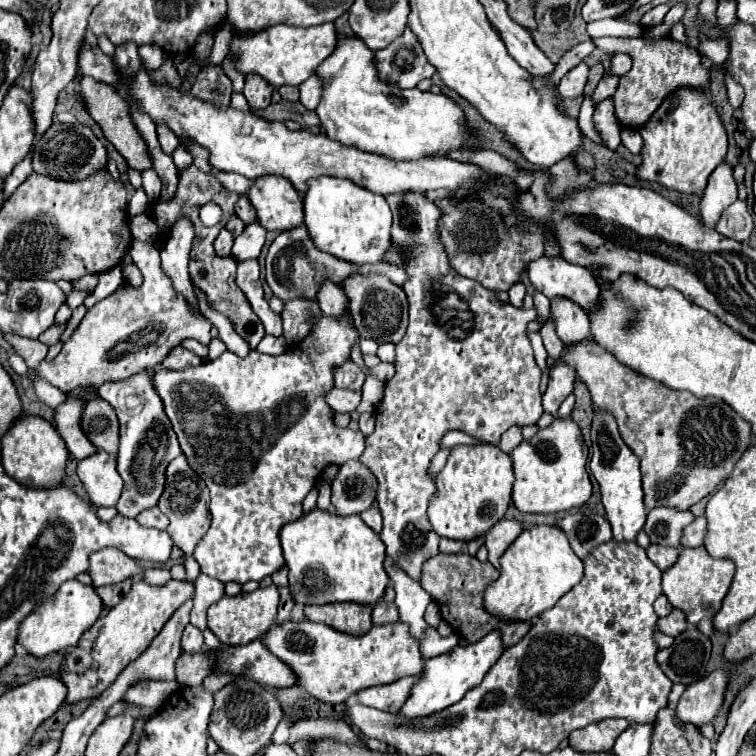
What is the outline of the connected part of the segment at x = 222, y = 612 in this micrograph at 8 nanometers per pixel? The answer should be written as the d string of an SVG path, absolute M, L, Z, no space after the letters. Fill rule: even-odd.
M276 586L258 588L250 594L240 592L238 596L226 594L208 608L207 627L220 638L222 644L248 644L270 630L270 626L276 620L276 610L278 610Z

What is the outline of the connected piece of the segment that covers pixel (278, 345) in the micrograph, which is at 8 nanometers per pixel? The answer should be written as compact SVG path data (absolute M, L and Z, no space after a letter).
M266 334L262 338L262 342L258 344L258 350L264 352L264 354L282 354L286 350L286 340L282 336L272 336L272 334Z

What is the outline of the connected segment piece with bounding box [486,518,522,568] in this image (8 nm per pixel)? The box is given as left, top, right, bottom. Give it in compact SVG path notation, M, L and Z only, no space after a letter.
M500 520L492 530L486 534L486 548L488 548L488 562L494 568L500 568L500 556L506 552L506 548L514 542L514 538L522 532L520 522L516 520Z

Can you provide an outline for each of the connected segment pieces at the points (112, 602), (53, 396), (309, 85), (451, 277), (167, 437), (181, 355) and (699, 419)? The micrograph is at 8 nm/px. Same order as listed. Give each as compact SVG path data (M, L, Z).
M126 578L124 582L118 582L112 586L100 586L96 588L96 592L100 592L100 598L104 598L104 606L112 608L130 592L130 586L132 586L132 578Z
M38 380L38 382L34 384L34 390L36 390L38 400L40 400L42 404L50 406L50 408L56 408L58 404L62 404L62 402L66 400L66 394L60 392L60 388L56 388L56 386L52 386L52 384L44 382L44 380Z
M312 76L308 82L300 86L300 102L308 110L314 110L320 104L320 94L322 94L322 80L318 76Z
M390 194L386 198L394 214L392 242L398 248L404 260L402 268L408 274L402 290L410 302L410 324L404 340L396 344L396 376L386 382L382 404L376 410L376 430L366 438L366 450L360 456L360 462L378 478L376 500L384 518L380 538L386 544L386 552L398 568L420 582L422 564L440 554L440 536L432 530L426 516L428 502L434 494L434 482L428 478L426 470L438 452L440 438L450 430L462 430L476 440L498 444L500 436L510 426L536 424L544 414L540 394L542 370L534 360L526 336L526 324L537 319L536 310L516 308L510 302L504 304L492 290L456 274L438 234L438 224L444 214L432 206L432 202L424 202L420 194Z
M144 370L124 380L104 382L98 388L98 396L114 406L120 420L118 472L124 480L124 490L116 504L116 510L122 516L132 516L132 518L136 518L136 514L140 514L142 510L156 506L164 490L164 470L168 462L172 462L172 458L180 454L178 438L164 412L164 402L154 388L152 374L154 370Z
M182 346L170 350L170 354L162 362L162 366L168 370L183 370L197 365L200 365L200 357Z
M592 340L566 346L560 360L574 366L576 374L590 388L592 402L616 418L622 440L640 458L644 504L648 510L656 506L688 510L704 496L714 492L722 482L726 482L742 452L750 446L750 424L746 424L746 420L742 420L726 402L718 398L696 398L688 392L670 390L668 386L622 366L608 350Z

